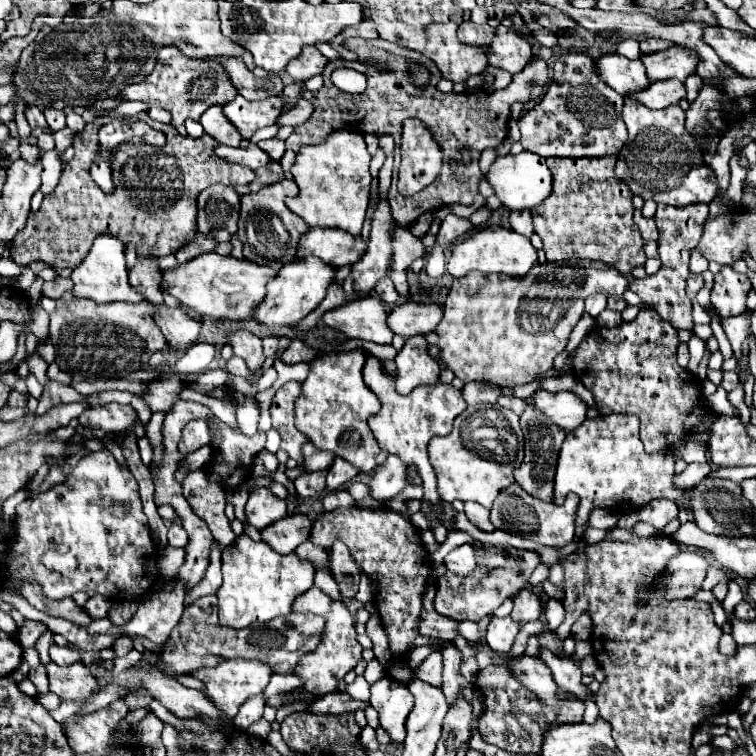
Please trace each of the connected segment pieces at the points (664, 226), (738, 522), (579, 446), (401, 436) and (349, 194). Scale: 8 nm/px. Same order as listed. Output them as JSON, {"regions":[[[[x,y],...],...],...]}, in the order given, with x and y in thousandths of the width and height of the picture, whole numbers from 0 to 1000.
{"regions":[[[[915,269],[906,274],[890,274],[878,270],[869,270],[868,284],[865,292],[870,298],[873,306],[873,316],[870,316],[870,335],[873,335],[873,345],[876,353],[870,361],[839,372],[833,377],[833,382],[839,382],[847,396],[870,411],[870,417],[881,425],[886,425],[894,435],[915,435],[915,401],[905,385],[907,380],[907,369],[913,364],[910,356],[910,343],[913,343],[913,329],[918,329],[929,313],[929,300],[931,292],[937,290],[937,271],[934,269]]],[[[929,636],[915,649],[915,660],[910,671],[918,676],[921,694],[942,708],[960,708],[960,710],[989,710],[995,708],[995,671],[992,663],[984,660],[979,642],[968,636]]],[[[825,546],[775,554],[767,565],[749,570],[735,615],[730,663],[741,668],[751,652],[762,652],[767,657],[762,697],[770,697],[778,689],[780,676],[788,671],[844,673],[865,660],[886,660],[892,665],[907,660],[907,649],[892,642],[889,599],[857,602],[849,591],[849,583],[844,581],[841,549]]],[[[487,470],[479,496],[481,496],[481,507],[497,520],[497,525],[505,533],[503,546],[497,546],[487,554],[487,562],[495,573],[495,578],[500,581],[505,594],[511,594],[513,599],[524,599],[537,615],[548,612],[553,618],[553,626],[556,626],[558,642],[561,642],[561,660],[571,668],[574,676],[585,676],[587,665],[582,663],[577,644],[574,644],[574,620],[566,610],[563,589],[574,575],[593,575],[598,570],[601,554],[616,541],[611,520],[603,517],[598,509],[574,507],[574,509],[548,512],[540,522],[529,522],[524,517],[524,501],[505,485],[503,475],[495,470]]],[[[468,171],[442,173],[426,192],[399,194],[392,205],[386,231],[397,247],[394,261],[381,261],[378,271],[386,282],[399,287],[410,300],[439,300],[476,311],[487,255],[489,255],[489,202],[484,200],[481,179]]]]}

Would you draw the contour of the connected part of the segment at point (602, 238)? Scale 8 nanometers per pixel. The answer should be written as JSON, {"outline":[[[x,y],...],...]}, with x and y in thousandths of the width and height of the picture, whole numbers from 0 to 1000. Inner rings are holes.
{"outline":[[[725,208],[722,218],[728,221],[733,247],[730,258],[704,279],[704,292],[706,306],[720,321],[725,345],[741,348],[757,340],[794,343],[807,353],[823,345],[823,361],[852,353],[852,316],[836,292],[836,253],[812,231],[815,208]]]}

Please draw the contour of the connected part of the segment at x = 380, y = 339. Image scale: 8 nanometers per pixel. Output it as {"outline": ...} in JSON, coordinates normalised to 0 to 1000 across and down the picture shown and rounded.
{"outline":[[[479,393],[463,401],[455,401],[426,417],[426,427],[452,438],[463,448],[484,448],[503,456],[519,454],[521,440],[511,430],[508,401],[497,393]]]}

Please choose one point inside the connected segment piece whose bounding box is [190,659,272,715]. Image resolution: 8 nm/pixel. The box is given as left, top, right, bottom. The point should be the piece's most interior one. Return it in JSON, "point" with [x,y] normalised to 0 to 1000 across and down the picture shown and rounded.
{"point":[307,902]}

